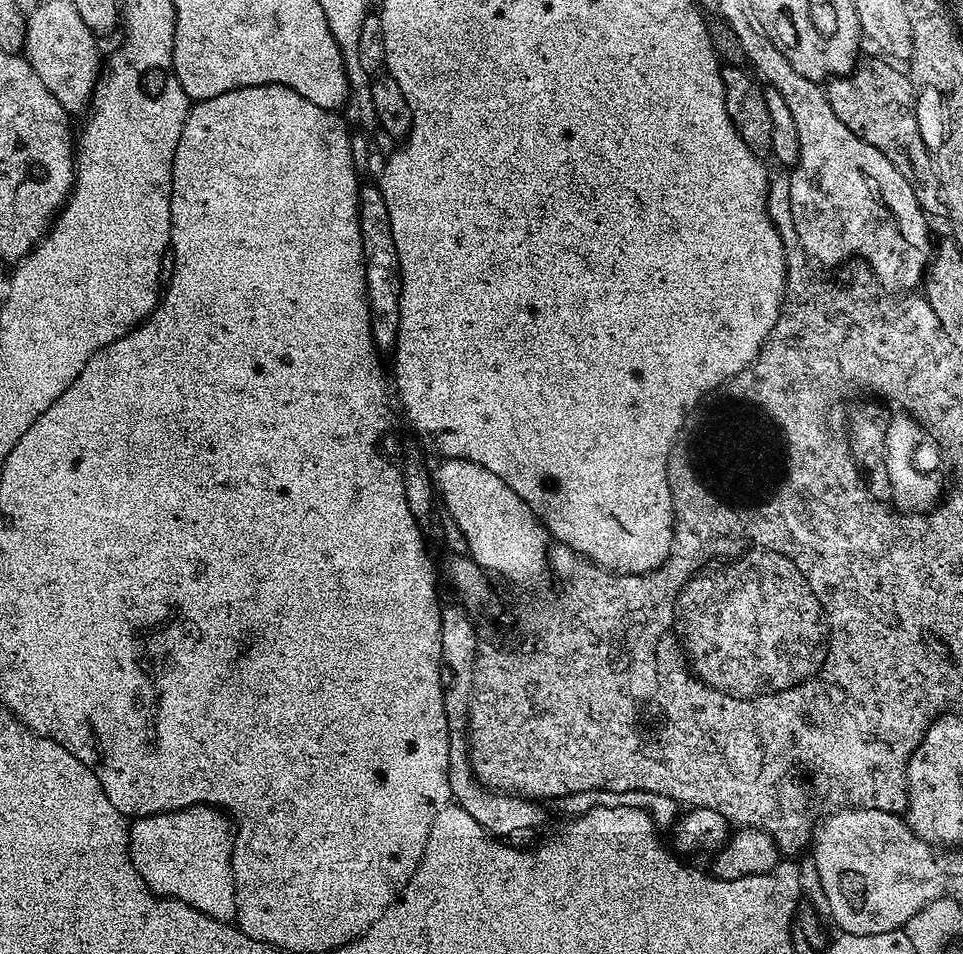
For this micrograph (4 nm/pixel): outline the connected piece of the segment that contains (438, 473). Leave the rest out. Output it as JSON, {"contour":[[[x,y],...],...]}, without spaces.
{"contour":[[[445,459],[440,463],[444,464],[434,468],[435,491],[439,499],[440,496],[444,499],[444,508],[452,515],[451,523],[461,530],[470,551],[476,552],[476,560],[488,564],[488,568],[497,568],[500,577],[516,586],[525,584],[528,588],[536,588],[549,583],[548,529],[537,526],[536,520],[528,516],[528,508],[504,488],[502,478],[469,460]]]}

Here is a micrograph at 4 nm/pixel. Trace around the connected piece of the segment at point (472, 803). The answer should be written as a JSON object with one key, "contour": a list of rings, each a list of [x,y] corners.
{"contour":[[[460,714],[460,716],[462,716],[462,722],[456,722],[456,724],[454,720],[448,722],[450,726],[448,731],[448,781],[452,791],[452,800],[459,808],[466,810],[466,814],[470,814],[474,822],[481,824],[497,838],[512,838],[508,836],[514,835],[515,832],[528,832],[531,828],[538,827],[545,816],[539,803],[522,796],[492,792],[483,784],[478,783],[475,774],[472,773],[472,762],[468,758],[465,714]]]}

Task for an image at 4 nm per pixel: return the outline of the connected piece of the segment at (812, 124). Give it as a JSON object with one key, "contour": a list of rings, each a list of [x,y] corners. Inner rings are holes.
{"contour":[[[762,34],[755,35],[739,37],[743,55],[746,60],[748,56],[747,63],[759,79],[782,94],[794,122],[798,122],[800,160],[790,172],[790,206],[792,226],[800,247],[820,266],[840,264],[851,256],[861,256],[865,260],[861,261],[885,289],[900,294],[919,289],[934,255],[934,243],[928,233],[929,217],[921,208],[910,182],[894,166],[894,162],[882,154],[882,150],[874,150],[870,142],[843,124],[842,118],[838,118],[830,106],[827,91],[817,81],[802,78],[802,74],[798,74],[798,70],[782,58],[782,50],[778,50],[772,40],[767,40]]]}

